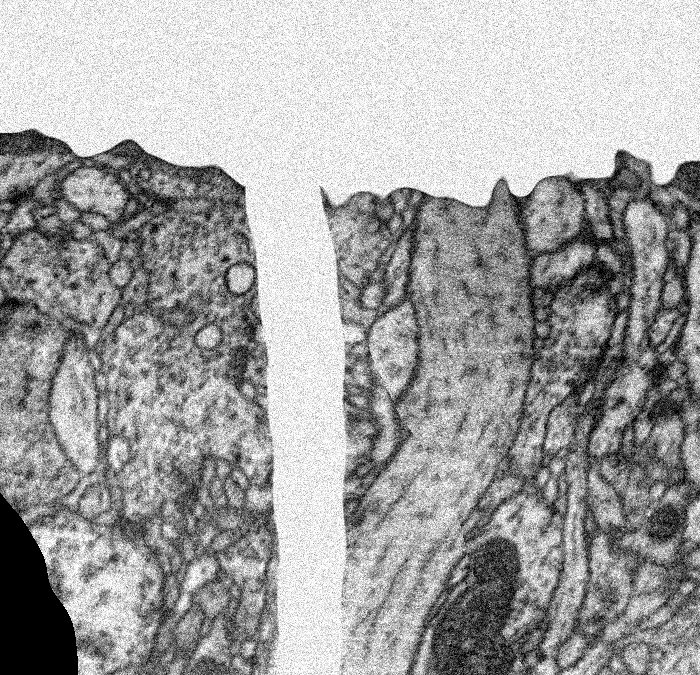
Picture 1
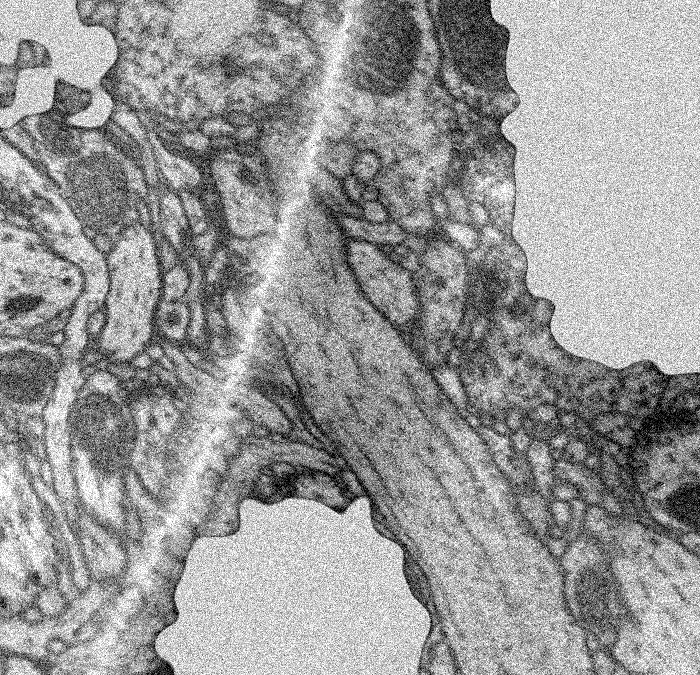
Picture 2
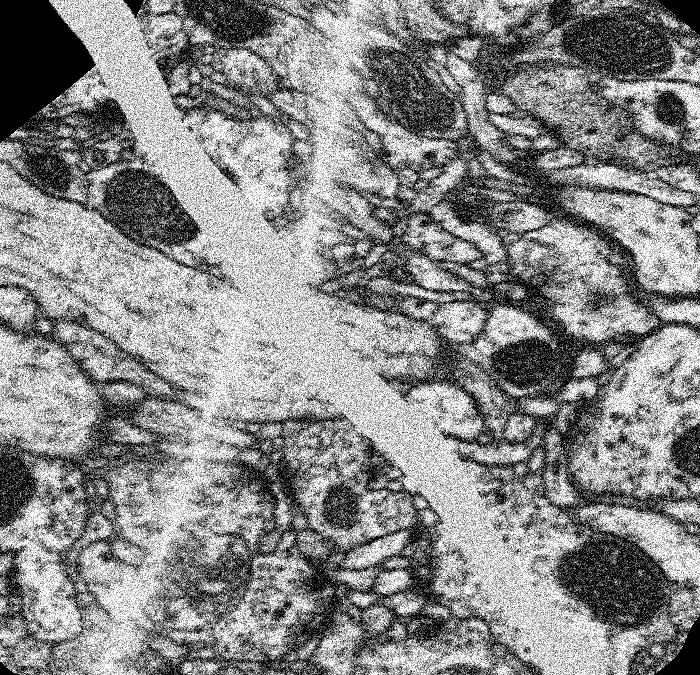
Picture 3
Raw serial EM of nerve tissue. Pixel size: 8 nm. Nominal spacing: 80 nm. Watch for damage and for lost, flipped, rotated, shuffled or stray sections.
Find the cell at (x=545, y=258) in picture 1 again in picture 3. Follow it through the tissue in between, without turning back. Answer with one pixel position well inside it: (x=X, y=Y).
(x=461, y=320)

